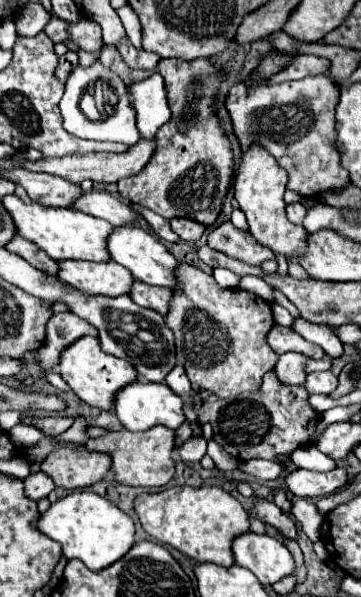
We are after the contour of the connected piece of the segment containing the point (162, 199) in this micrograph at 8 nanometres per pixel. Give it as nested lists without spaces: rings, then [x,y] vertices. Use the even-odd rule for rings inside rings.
[[[161,59],[157,73],[163,75],[173,119],[157,131],[157,149],[145,169],[119,181],[119,193],[131,203],[139,203],[165,219],[187,217],[211,225],[223,205],[231,183],[233,155],[229,141],[219,127],[211,103],[221,77],[207,59]]]

